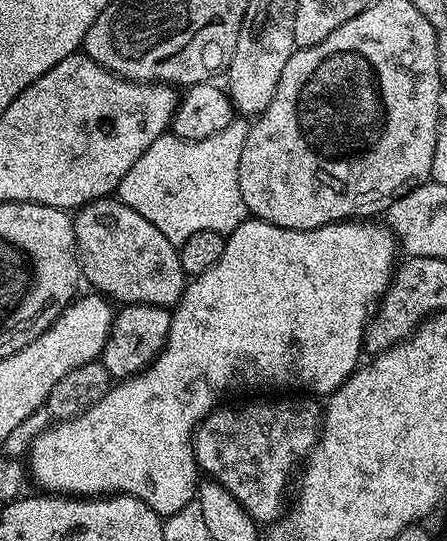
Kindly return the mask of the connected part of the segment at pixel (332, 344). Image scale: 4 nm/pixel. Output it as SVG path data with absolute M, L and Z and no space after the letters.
M248 217L227 238L225 252L221 252L221 260L209 268L209 272L201 272L201 276L191 278L183 289L183 295L173 307L171 327L167 343L151 365L140 374L131 378L124 378L118 384L112 385L107 395L97 404L79 414L76 418L56 421L46 430L40 432L29 451L29 474L35 477L35 482L51 496L110 496L112 494L131 494L140 498L153 513L166 516L173 512L181 512L185 504L189 504L197 494L197 487L201 481L201 471L195 463L195 429L204 422L207 415L220 405L219 397L226 390L283 390L288 386L291 390L308 390L308 395L330 396L345 384L345 380L360 365L359 354L364 353L363 333L367 331L368 321L379 304L379 299L387 290L388 284L397 265L397 243L390 226L379 220L348 220L334 222L321 228L312 230L290 230L281 228L277 224L262 222L260 218Z

